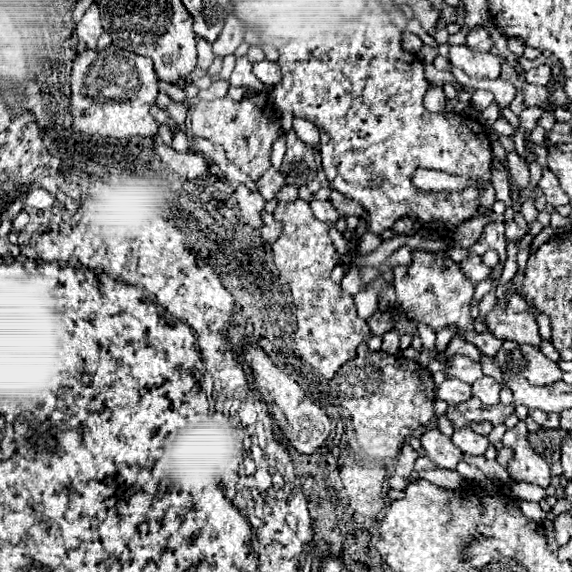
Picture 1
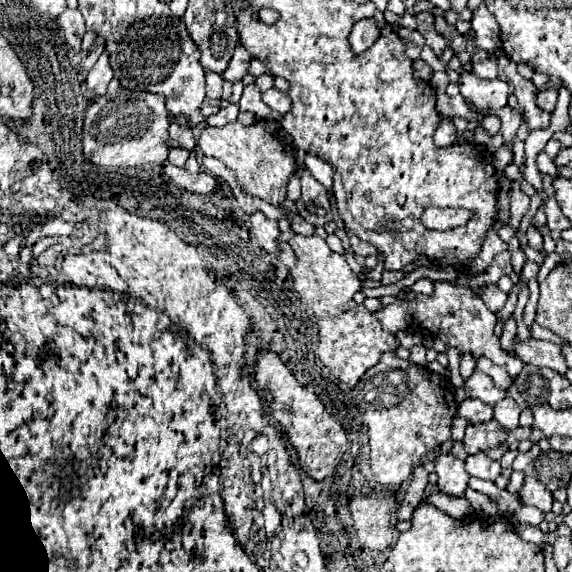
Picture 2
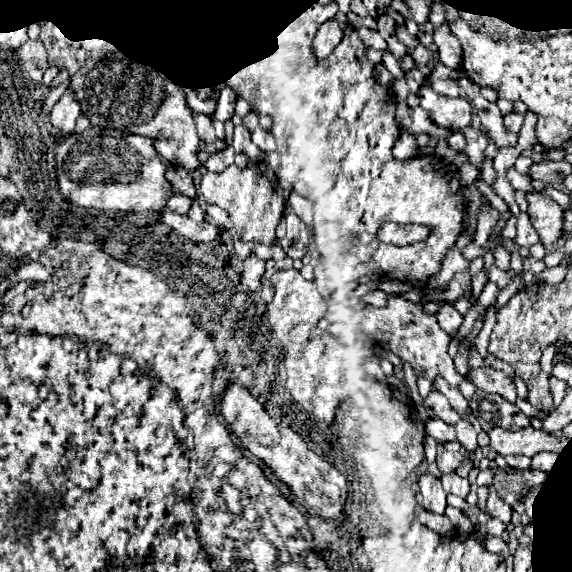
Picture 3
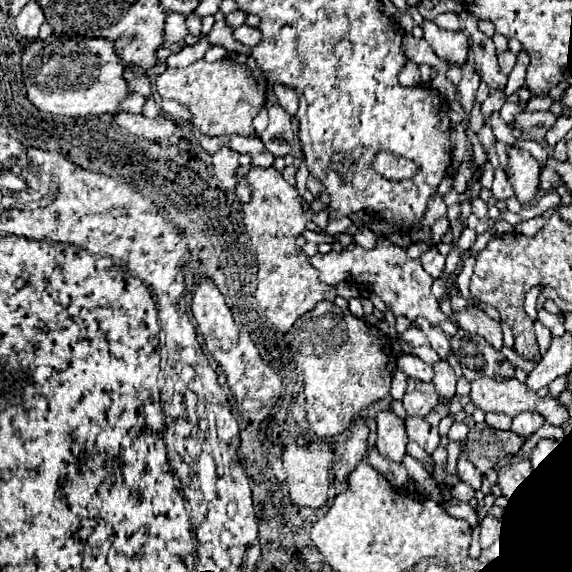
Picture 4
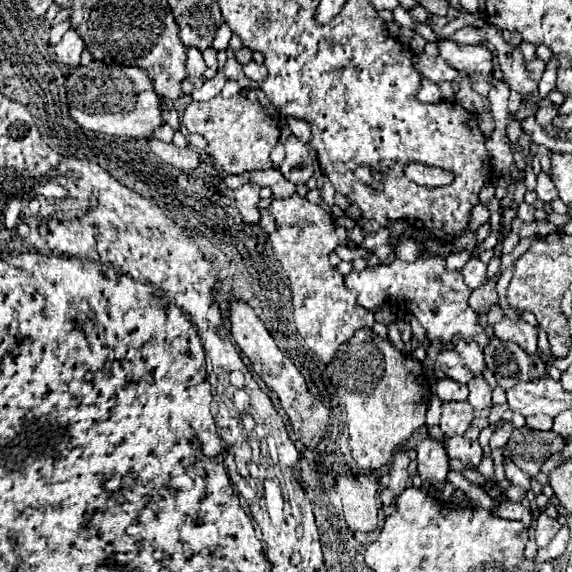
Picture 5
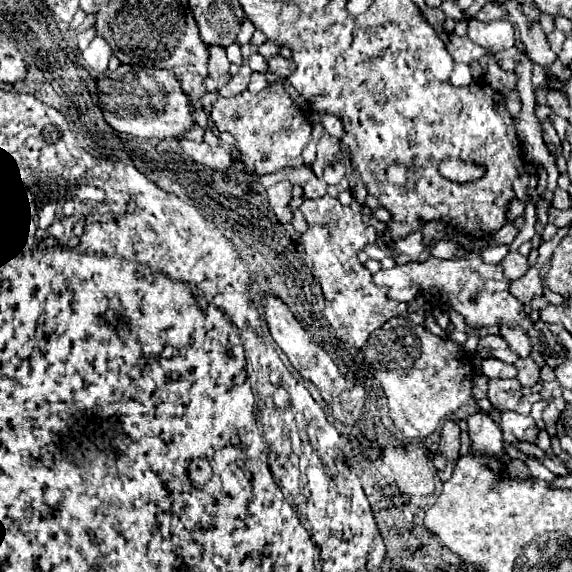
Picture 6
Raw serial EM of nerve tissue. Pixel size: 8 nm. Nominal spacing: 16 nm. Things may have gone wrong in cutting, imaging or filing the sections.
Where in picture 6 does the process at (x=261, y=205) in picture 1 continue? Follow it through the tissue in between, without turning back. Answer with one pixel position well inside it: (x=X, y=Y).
(x=280, y=196)

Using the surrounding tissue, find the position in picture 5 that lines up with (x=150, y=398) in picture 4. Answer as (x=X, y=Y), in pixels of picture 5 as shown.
(x=204, y=426)

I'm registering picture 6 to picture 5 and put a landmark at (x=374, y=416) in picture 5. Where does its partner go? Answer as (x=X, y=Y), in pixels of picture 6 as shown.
(x=415, y=390)

